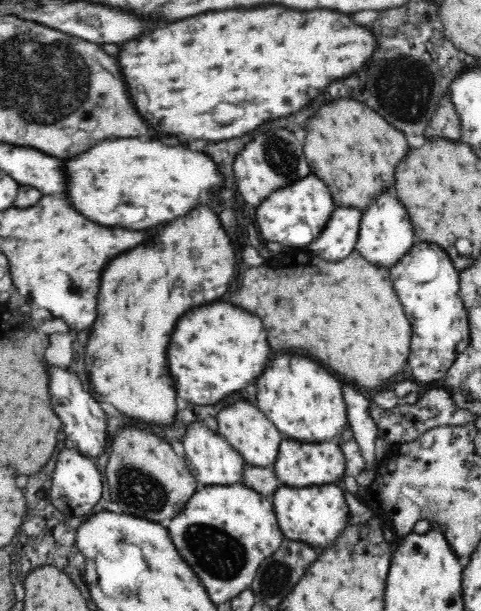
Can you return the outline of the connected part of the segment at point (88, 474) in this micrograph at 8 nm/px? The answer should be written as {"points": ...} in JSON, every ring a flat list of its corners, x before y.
{"points":[[76,450,62,451,54,469,54,477,52,477,52,489,50,489,50,499,52,505,62,511,68,519,70,517,84,517,84,515,92,516,92,509,100,503,102,499,102,475,100,475,97,464,87,457,82,457]]}

